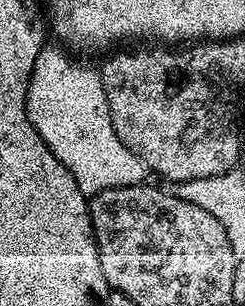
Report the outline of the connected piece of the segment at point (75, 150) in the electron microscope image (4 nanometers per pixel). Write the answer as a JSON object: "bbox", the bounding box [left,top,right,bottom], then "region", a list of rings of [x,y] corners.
{"bbox":[25,48,147,198],"region":[[[42,48],[33,68],[25,99],[31,126],[35,126],[39,138],[47,142],[51,154],[67,166],[71,178],[75,178],[86,198],[92,198],[103,190],[142,183],[147,176],[145,163],[119,142],[115,126],[111,126],[107,94],[101,85],[98,69],[80,64],[76,55],[57,48]]]}

